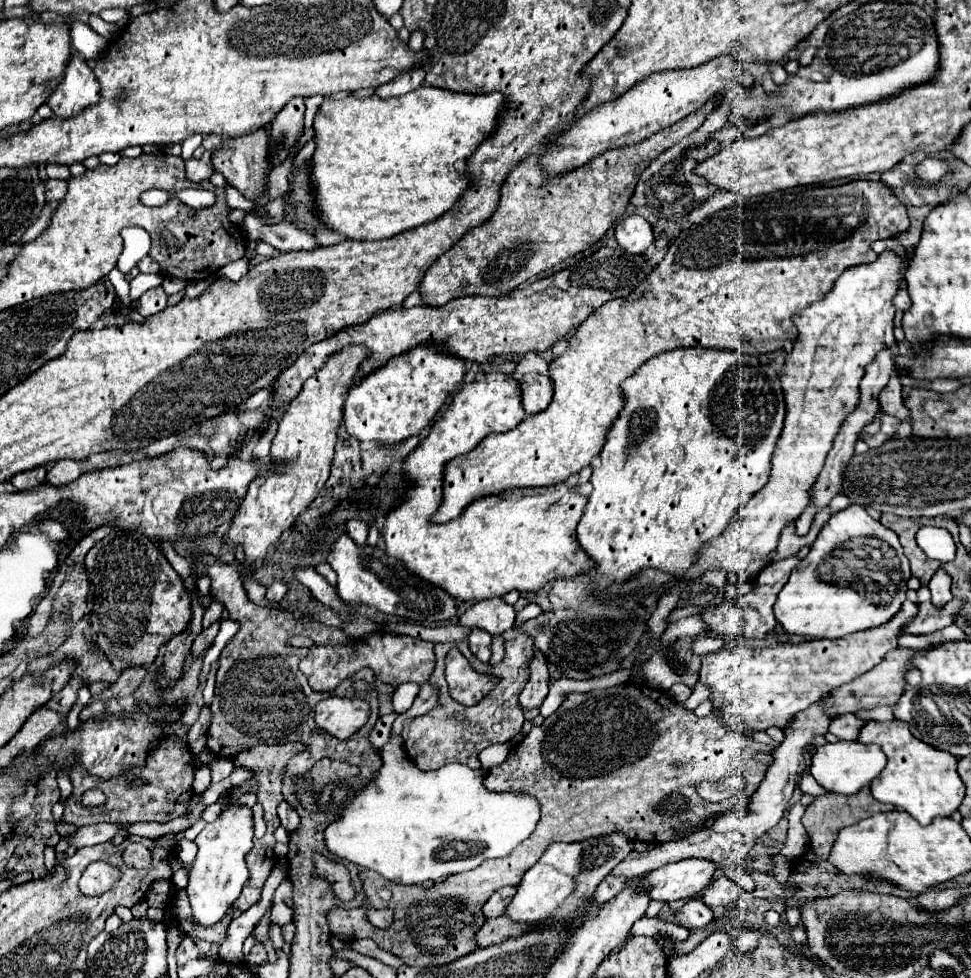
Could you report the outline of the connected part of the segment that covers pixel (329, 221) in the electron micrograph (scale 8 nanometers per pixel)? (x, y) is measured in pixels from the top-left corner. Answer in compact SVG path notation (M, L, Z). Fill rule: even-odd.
M430 85L392 99L380 99L374 95L366 99L324 99L314 119L318 145L312 155L312 183L316 185L320 219L328 229L354 241L388 239L402 231L436 221L452 209L468 189L470 173L466 163L478 145L496 129L504 103L506 95L500 91L470 95Z

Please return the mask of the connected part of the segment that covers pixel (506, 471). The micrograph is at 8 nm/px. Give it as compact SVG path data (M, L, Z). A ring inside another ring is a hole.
M848 181L842 185L778 191L756 197L746 205L726 207L698 225L688 227L672 241L666 257L650 271L644 283L640 283L624 301L612 299L596 309L596 313L576 329L574 337L570 337L568 349L554 357L548 367L548 375L554 383L554 397L542 413L524 417L512 431L484 437L472 453L454 457L444 465L442 503L430 521L452 521L478 497L508 489L556 485L588 467L600 453L606 431L624 405L620 383L658 353L680 347L734 349L750 355L780 351L786 341L798 337L796 325L790 319L792 313L802 311L814 303L814 299L824 297L848 267L874 261L876 253L870 249L872 241L898 237L908 229L910 219L906 207L896 193L880 181Z

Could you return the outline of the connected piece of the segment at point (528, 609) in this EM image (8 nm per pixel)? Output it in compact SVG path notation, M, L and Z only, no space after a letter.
M530 603L530 605L526 605L518 615L516 615L516 623L514 623L514 627L520 627L522 623L526 623L528 619L534 619L534 617L538 617L542 613L542 609L536 605L536 603Z

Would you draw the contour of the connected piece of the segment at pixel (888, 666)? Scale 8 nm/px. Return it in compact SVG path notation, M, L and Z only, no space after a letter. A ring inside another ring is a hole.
M892 649L892 653L888 653L888 657L884 657L884 661L880 661L880 665L876 665L876 669L864 673L864 677L858 677L854 681L850 681L848 685L840 685L840 689L832 689L826 699L822 699L824 705L824 715L828 719L836 719L840 715L846 713L858 713L858 711L868 711L880 705L896 705L906 681L904 681L904 671L910 669L910 657L912 657L912 649Z

